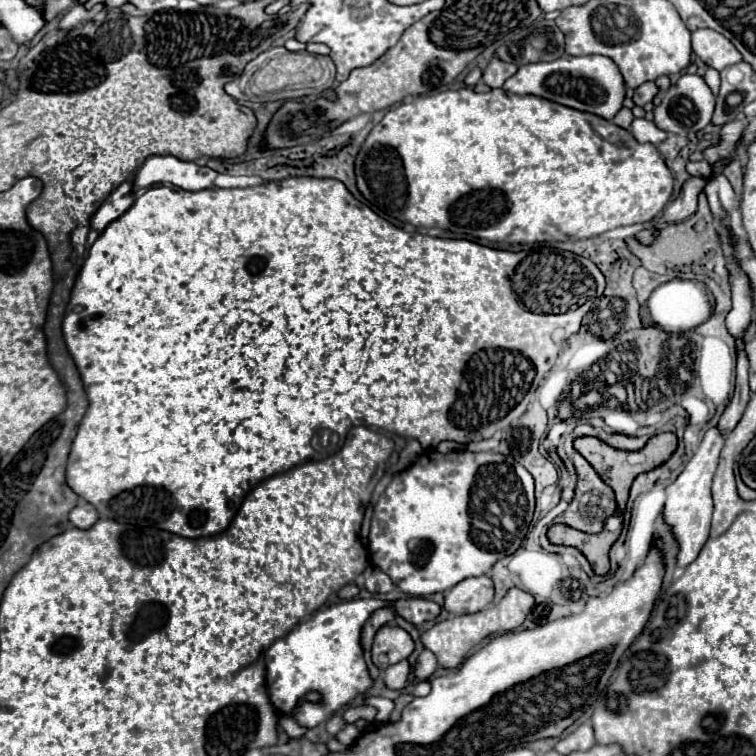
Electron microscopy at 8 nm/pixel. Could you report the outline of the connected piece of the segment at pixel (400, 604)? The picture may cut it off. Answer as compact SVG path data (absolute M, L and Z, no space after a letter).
M419 597L401 599L393 607L397 609L397 613L401 617L405 617L413 625L419 625L423 621L433 621L439 615L439 611L441 611L441 607L435 601L431 601L431 599L419 599Z

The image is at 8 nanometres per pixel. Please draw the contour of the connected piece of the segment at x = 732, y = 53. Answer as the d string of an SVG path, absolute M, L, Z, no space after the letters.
M697 29L691 33L691 41L693 41L693 51L713 69L721 71L729 65L739 63L743 57L741 53L735 49L735 45L723 37L721 33L713 31L713 29Z

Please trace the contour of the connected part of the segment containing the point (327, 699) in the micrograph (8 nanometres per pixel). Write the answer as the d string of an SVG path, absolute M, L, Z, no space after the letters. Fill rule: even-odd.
M349 599L329 607L323 607L297 623L291 633L277 639L265 651L265 667L267 667L267 691L275 709L283 715L295 717L301 727L317 727L327 721L337 709L349 705L353 699L363 695L373 679L363 661L363 649L359 645L361 629L367 617L379 609L389 605L381 599ZM309 691L317 691L321 695L319 703L305 701L303 697Z

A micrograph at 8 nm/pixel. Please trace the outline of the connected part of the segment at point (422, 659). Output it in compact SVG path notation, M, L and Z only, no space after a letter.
M425 649L425 651L419 655L417 665L413 667L413 673L415 673L417 679L429 679L435 669L437 669L437 659L435 659L435 655L433 655L429 649Z

